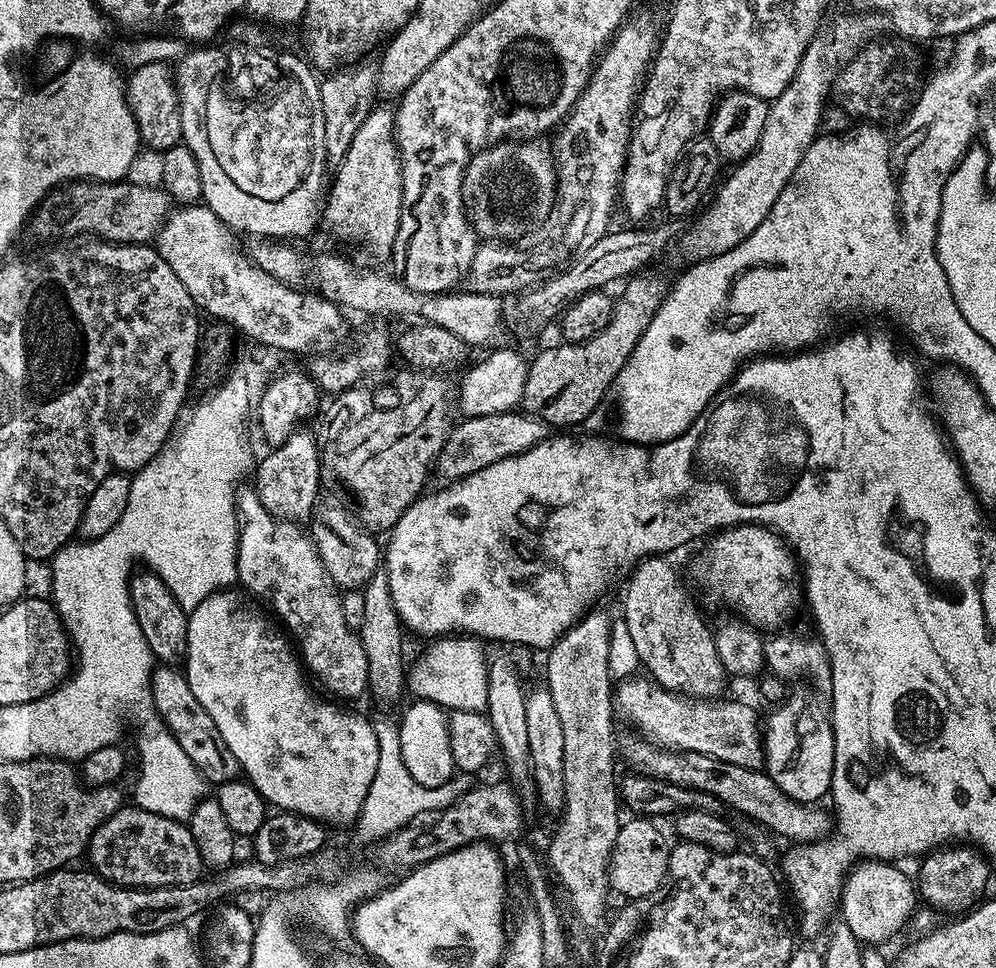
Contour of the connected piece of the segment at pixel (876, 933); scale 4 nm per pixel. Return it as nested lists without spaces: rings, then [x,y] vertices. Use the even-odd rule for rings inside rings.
[[[861,860],[844,878],[838,905],[842,923],[864,946],[884,946],[910,924],[918,908],[918,888],[912,880],[887,860]]]

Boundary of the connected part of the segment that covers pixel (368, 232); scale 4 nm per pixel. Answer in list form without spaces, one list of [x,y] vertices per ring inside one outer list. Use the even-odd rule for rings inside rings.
[[[373,107],[366,122],[358,126],[358,134],[346,150],[346,158],[335,169],[336,181],[331,181],[322,208],[322,220],[336,236],[364,240],[377,256],[387,261],[392,254],[394,238],[398,238],[398,222],[402,222],[402,170],[400,148],[396,144],[396,117],[393,109]]]

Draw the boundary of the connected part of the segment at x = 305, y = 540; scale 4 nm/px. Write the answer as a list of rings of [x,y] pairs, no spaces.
[[[252,490],[239,493],[236,510],[240,522],[238,558],[236,559],[236,575],[239,583],[241,585],[244,583],[243,587],[253,597],[263,601],[274,613],[274,616],[274,611],[276,611],[275,619],[290,633],[291,639],[298,649],[298,656],[303,667],[311,675],[313,672],[320,679],[322,687],[329,688],[334,695],[345,696],[348,700],[354,699],[355,696],[365,695],[368,692],[366,650],[362,648],[359,631],[350,629],[346,624],[345,615],[342,614],[341,593],[332,583],[331,577],[328,576],[327,568],[323,564],[310,534],[304,528],[300,529],[295,521],[279,519],[269,513],[255,491]]]

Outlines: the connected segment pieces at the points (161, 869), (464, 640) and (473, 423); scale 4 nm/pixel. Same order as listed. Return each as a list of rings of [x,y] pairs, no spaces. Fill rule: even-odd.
[[[121,806],[113,816],[107,816],[94,830],[86,849],[87,859],[92,859],[91,867],[102,879],[124,888],[160,888],[192,884],[201,879],[200,871],[206,868],[206,861],[200,856],[198,846],[187,823],[171,820],[169,816],[147,812],[135,806]]]
[[[444,636],[436,641],[415,664],[412,672],[409,671],[406,684],[415,699],[424,699],[433,702],[449,711],[458,709],[467,712],[484,712],[488,707],[489,680],[488,680],[488,656],[485,655],[483,645],[469,636]]]
[[[520,410],[485,416],[469,416],[461,419],[449,432],[442,450],[436,455],[434,472],[445,476],[445,481],[462,480],[464,477],[498,462],[530,450],[549,435],[549,425],[535,414],[525,414]]]

